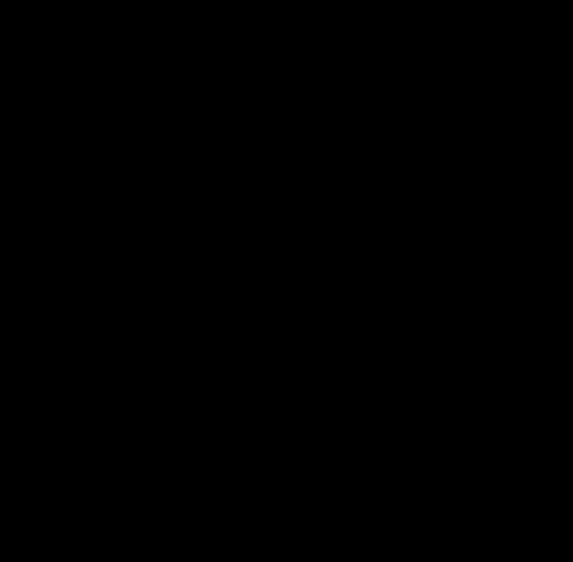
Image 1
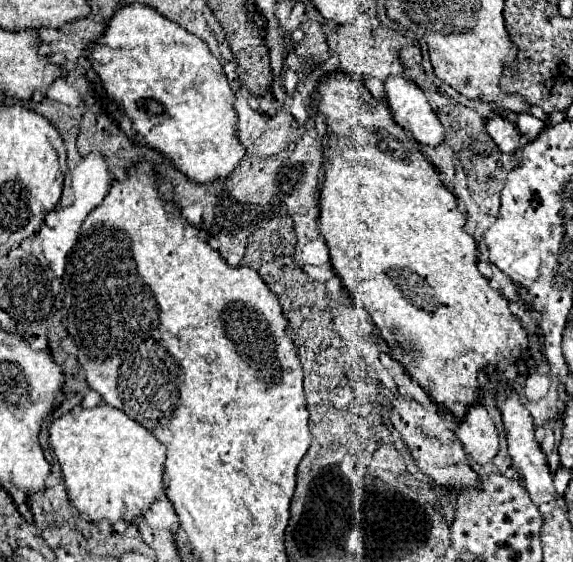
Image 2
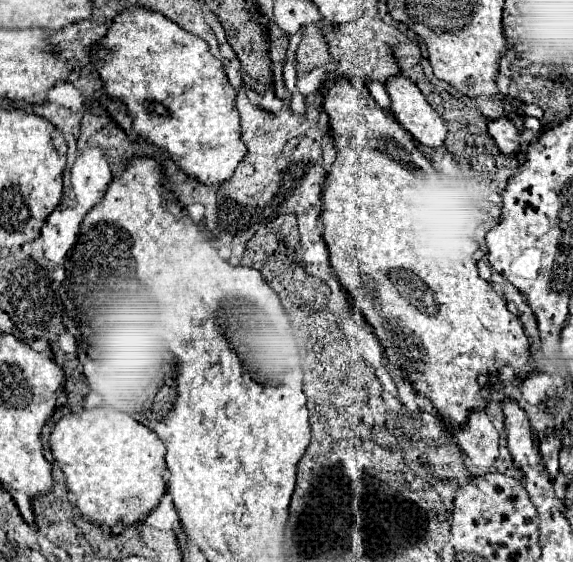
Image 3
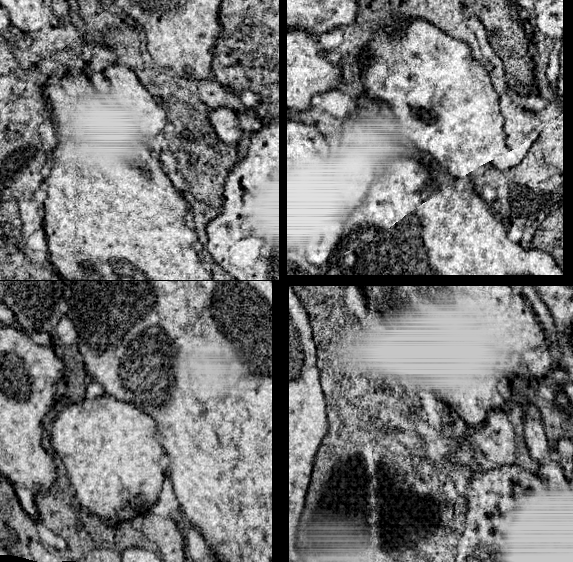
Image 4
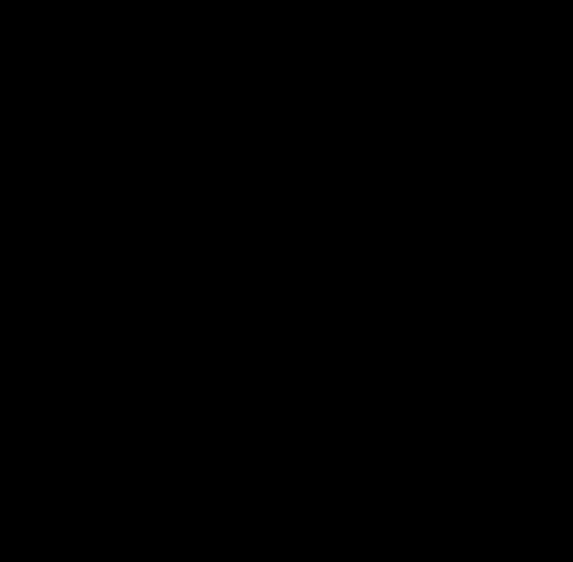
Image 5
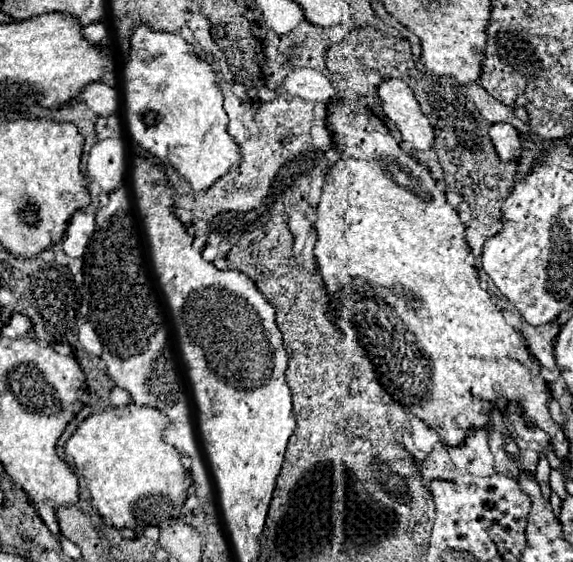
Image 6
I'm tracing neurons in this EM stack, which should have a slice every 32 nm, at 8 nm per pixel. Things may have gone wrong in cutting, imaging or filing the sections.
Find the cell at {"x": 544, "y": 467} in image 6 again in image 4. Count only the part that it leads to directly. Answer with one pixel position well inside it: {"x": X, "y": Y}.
{"x": 565, "y": 446}

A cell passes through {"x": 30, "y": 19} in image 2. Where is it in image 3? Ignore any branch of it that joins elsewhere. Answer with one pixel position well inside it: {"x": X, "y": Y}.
{"x": 25, "y": 1}

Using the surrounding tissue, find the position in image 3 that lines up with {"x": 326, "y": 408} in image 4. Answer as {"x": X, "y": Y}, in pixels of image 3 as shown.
{"x": 310, "y": 414}

